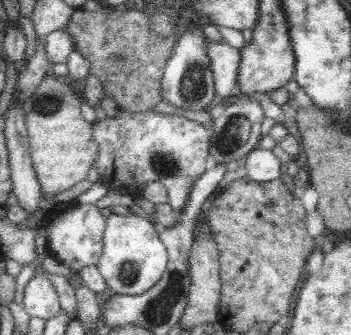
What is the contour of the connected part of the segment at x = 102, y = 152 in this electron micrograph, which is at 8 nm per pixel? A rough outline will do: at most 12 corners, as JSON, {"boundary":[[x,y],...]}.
{"boundary":[[153,109],[96,119],[94,166],[135,198],[166,187],[176,215],[216,164],[211,132]]}

